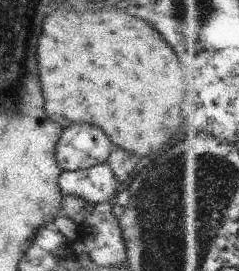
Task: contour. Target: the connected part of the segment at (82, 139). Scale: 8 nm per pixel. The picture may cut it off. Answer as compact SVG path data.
M72 124L58 139L56 162L63 171L78 172L106 163L114 149L110 138L96 126Z

